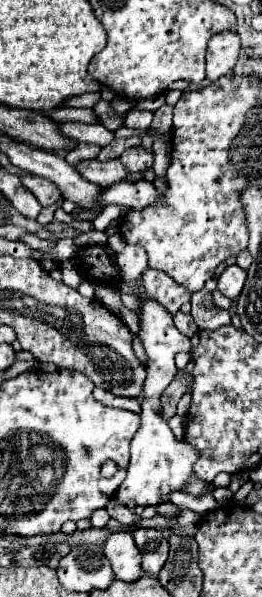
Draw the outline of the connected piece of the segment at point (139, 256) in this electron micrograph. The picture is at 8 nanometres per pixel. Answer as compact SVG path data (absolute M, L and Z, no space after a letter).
M126 244L118 254L116 254L116 262L122 270L124 280L128 280L128 284L136 282L138 276L148 268L148 256L144 252L144 248L140 246L130 246Z

